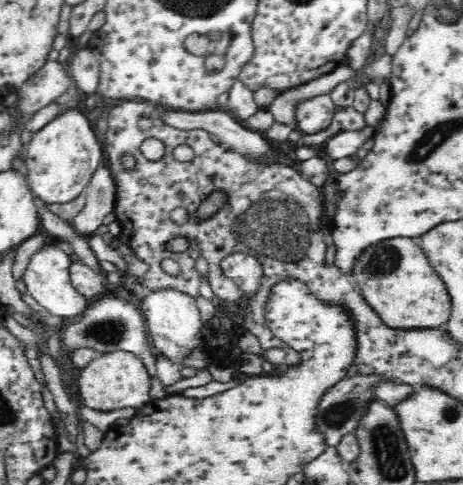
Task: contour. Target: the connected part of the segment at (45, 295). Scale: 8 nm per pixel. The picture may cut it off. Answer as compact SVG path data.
M43 245L31 257L22 277L28 294L33 296L51 314L62 317L65 320L83 317L83 313L89 309L91 299L79 292L73 286L70 278L70 265L74 256L66 254L57 245Z

